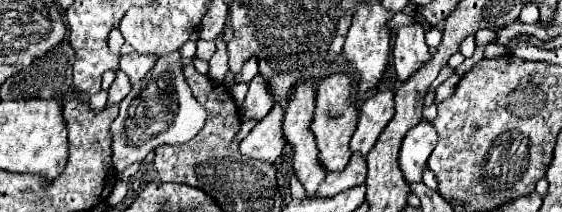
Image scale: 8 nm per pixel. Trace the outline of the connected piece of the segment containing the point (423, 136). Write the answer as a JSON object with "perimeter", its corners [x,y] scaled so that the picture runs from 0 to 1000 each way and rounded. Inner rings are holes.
{"perimeter":[[[749,575],[724,623],[710,717],[710,783],[724,858],[749,858],[760,745],[778,670],[778,623],[763,575]]]}

